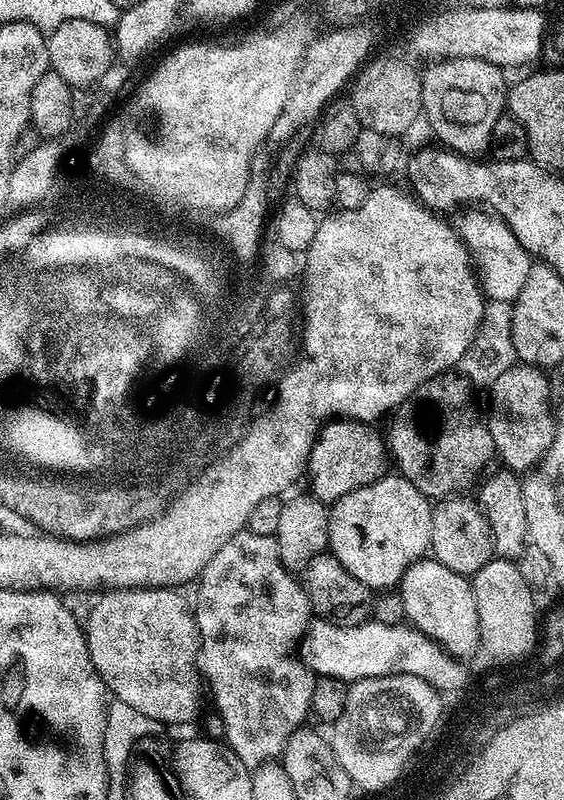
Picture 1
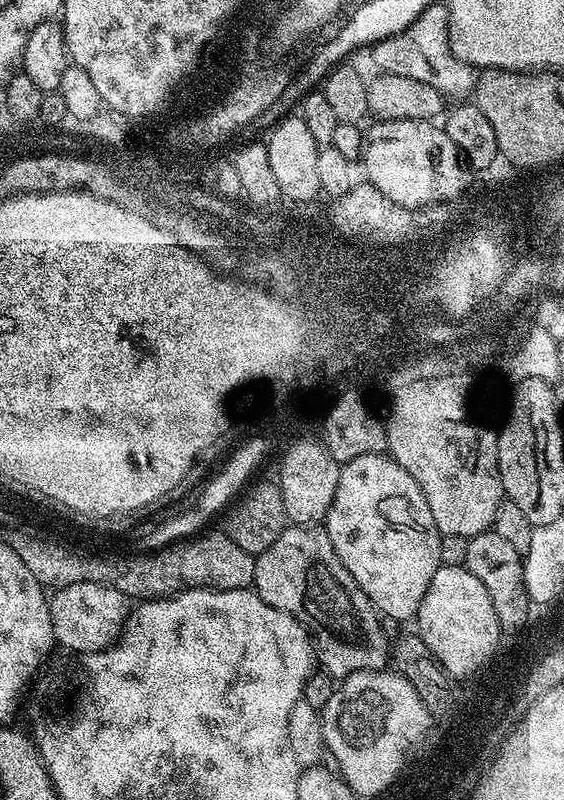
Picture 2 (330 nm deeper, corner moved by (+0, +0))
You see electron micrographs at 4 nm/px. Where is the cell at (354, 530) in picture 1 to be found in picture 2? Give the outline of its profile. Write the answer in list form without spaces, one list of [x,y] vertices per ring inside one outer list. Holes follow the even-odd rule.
[[[375,452],[374,454],[362,454],[358,458],[351,460],[348,464],[343,465],[340,469],[338,490],[334,490],[334,502],[330,506],[326,517],[326,527],[330,542],[342,562],[342,566],[346,566],[346,570],[350,570],[354,582],[358,582],[360,589],[368,595],[377,613],[401,622],[407,622],[407,620],[411,621],[413,617],[415,617],[416,611],[420,608],[422,598],[426,594],[426,590],[430,586],[434,574],[442,566],[440,563],[440,542],[442,537],[438,526],[434,522],[434,514],[430,514],[430,506],[426,502],[426,494],[422,494],[418,482],[414,482],[414,478],[410,478],[410,474],[406,474],[404,467],[401,466],[398,461],[392,459],[391,455],[381,454],[379,452]]]

